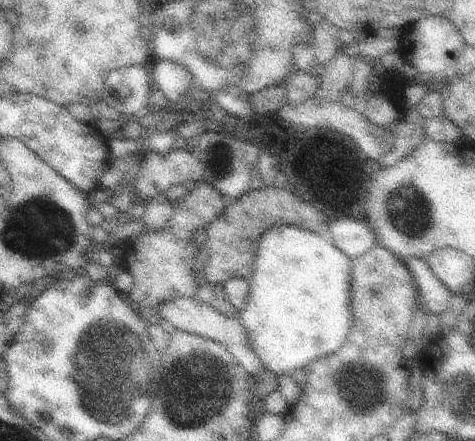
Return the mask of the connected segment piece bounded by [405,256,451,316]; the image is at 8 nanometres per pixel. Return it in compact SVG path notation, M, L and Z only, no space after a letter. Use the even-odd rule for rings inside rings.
M411 256L405 262L405 266L413 274L419 298L421 298L423 308L427 310L427 314L433 312L435 316L441 316L449 308L449 304L451 304L451 292L447 290L447 286L443 286L439 276L435 276L431 266L423 258Z

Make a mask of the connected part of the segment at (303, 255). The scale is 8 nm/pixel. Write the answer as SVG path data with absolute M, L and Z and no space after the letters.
M299 226L267 230L257 242L249 302L239 320L265 370L293 376L297 368L309 368L317 358L341 348L353 328L351 258L311 230Z

